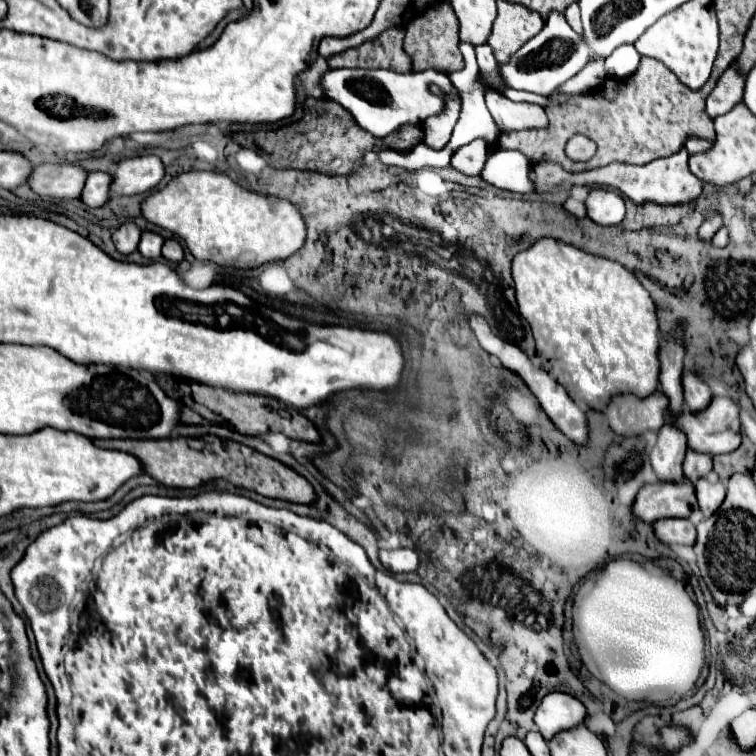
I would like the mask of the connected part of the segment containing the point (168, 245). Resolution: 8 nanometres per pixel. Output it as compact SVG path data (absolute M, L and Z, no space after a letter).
M167 239L165 245L163 245L163 257L167 261L173 261L173 263L181 263L183 261L183 249L179 245L177 239Z

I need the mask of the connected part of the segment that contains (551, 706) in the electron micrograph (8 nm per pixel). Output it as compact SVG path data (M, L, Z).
M555 691L555 693L545 695L543 703L539 705L535 713L535 723L541 735L549 741L559 731L581 725L585 715L587 715L587 709L579 699L575 699L569 693Z

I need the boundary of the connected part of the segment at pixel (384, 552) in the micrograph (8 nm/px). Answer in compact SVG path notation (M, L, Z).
M379 549L379 561L387 571L403 573L403 571L415 571L419 565L419 557L413 549Z

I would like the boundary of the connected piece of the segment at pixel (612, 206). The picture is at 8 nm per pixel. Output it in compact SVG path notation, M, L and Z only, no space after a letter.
M591 189L585 199L587 217L599 225L619 225L625 215L623 199L609 189Z

